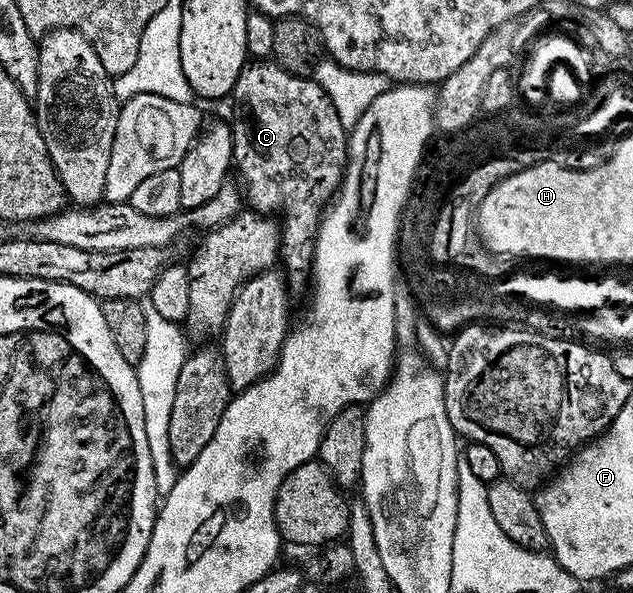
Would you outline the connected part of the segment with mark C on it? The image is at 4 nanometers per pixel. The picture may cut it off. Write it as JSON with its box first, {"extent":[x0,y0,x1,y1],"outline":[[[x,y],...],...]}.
{"extent":[233,58,348,289],"outline":[[[270,58],[251,59],[247,63],[236,78],[233,100],[233,167],[242,175],[245,203],[263,214],[279,212],[282,215],[278,254],[280,264],[283,264],[284,279],[291,289],[302,288],[305,284],[307,287],[314,266],[314,239],[318,237],[318,223],[336,195],[332,190],[332,182],[336,182],[337,187],[341,186],[342,176],[346,172],[348,130],[340,122],[340,114],[336,114],[332,98],[328,98],[326,91],[315,80],[292,74]]]}

